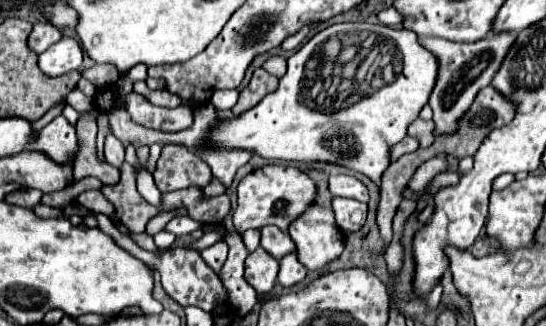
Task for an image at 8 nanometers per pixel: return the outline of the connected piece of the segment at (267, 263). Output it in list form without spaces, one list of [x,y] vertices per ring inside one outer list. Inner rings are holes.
[[[259,246],[245,260],[245,280],[257,294],[267,294],[277,282],[277,266],[279,262]]]

